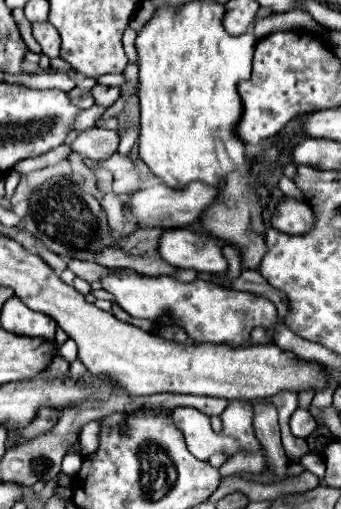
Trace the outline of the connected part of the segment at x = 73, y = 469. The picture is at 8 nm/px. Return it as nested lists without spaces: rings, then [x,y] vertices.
[[[68,453],[62,461],[62,473],[76,475],[78,469],[80,469],[80,463],[82,463],[82,457],[78,453]]]

